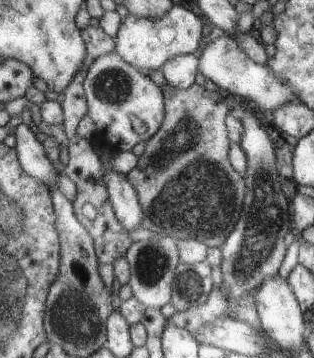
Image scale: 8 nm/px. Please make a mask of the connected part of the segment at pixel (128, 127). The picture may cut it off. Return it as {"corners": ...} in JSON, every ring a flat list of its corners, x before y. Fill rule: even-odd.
{"corners":[[114,50,91,61,82,86,87,117,115,151,129,151,136,143,147,141,165,119,162,89,146,73,125,63]]}

